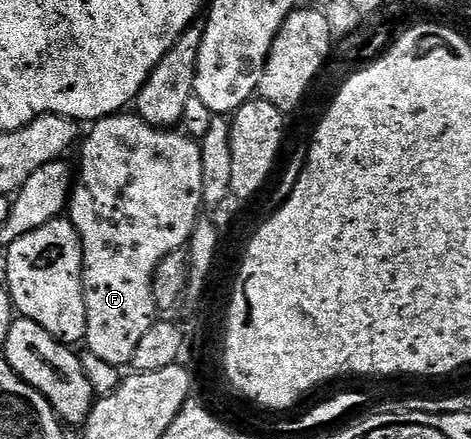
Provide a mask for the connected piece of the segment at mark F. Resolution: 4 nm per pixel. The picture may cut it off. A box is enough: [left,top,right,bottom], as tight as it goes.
[66,113,204,369]

